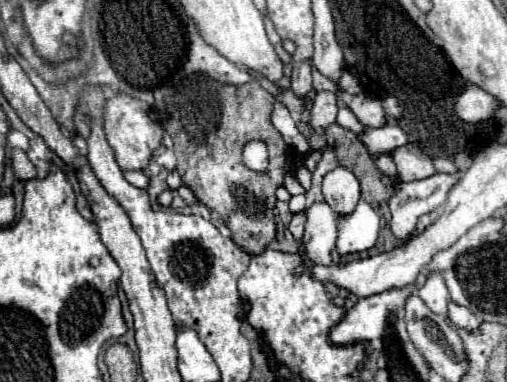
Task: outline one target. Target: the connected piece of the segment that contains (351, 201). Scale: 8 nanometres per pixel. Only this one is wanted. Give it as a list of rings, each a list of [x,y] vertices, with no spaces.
[[[336,167],[324,177],[322,185],[324,201],[332,207],[338,215],[348,215],[354,211],[360,199],[360,185],[358,179],[344,167]]]

